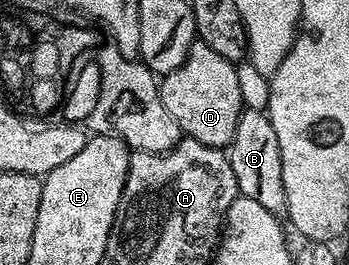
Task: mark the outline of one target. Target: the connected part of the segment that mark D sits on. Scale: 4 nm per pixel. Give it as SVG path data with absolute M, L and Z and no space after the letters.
M196 40L184 64L180 64L180 68L161 79L158 87L160 100L164 100L168 116L176 120L185 137L200 140L200 144L229 147L230 141L236 136L236 124L244 109L238 69L235 63L224 60L224 56L219 56L217 52L212 52L208 44Z

